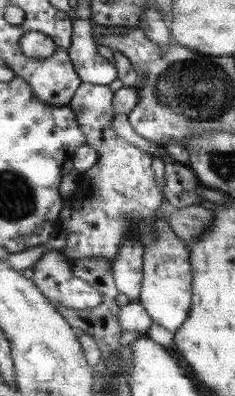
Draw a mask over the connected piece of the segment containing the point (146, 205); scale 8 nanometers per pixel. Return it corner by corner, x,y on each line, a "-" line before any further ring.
82,83
71,102
72,110
76,113
77,121
83,130
86,142
98,151
98,162
85,173
78,175
76,191
71,195
68,204
60,212
60,229
68,233
68,239
61,252
67,258
82,260
83,258
105,258
109,269
114,265
115,258
119,256
122,245
128,241
132,233
140,235
144,247
152,243
154,225
158,221
158,211
165,200
165,194
157,181
157,174
153,166
153,157
146,151
139,150
122,139
112,128
116,118
115,92
111,85
95,85

